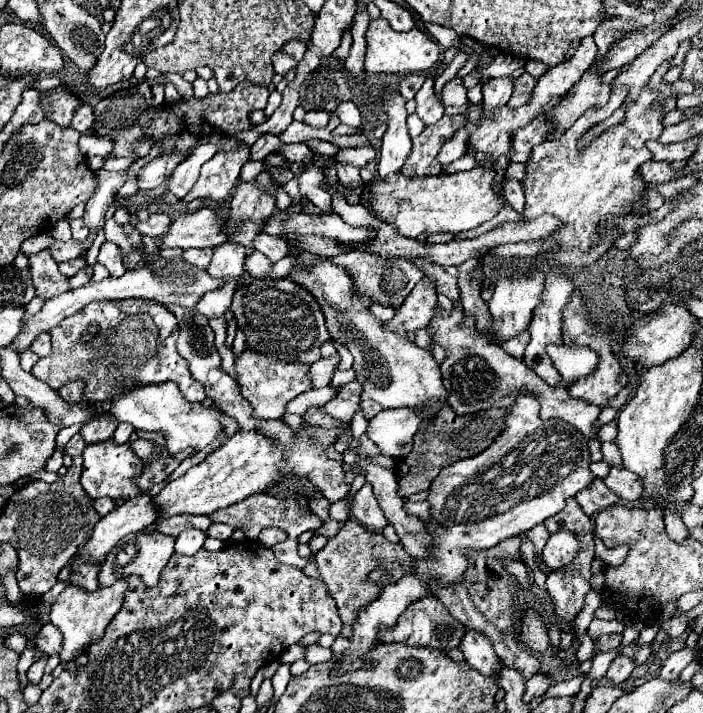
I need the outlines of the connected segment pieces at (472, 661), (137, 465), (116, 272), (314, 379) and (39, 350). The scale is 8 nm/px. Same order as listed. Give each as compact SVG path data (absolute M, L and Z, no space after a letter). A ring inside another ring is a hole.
M465 630L461 644L459 644L459 650L463 652L465 662L471 668L493 678L495 664L499 658L497 658L497 654L495 654L495 650L493 650L493 646L485 634L475 632L475 630Z
M111 440L107 442L99 442L99 444L91 444L85 448L83 452L83 474L81 474L81 486L87 492L87 496L91 500L109 496L113 500L129 500L135 498L139 494L143 494L143 490L137 486L135 478L141 476L143 472L143 462L139 456L135 456L127 444L113 444Z
M103 242L101 250L99 250L99 256L97 256L97 262L101 262L111 276L123 276L125 274L125 266L123 266L123 260L121 260L121 252L119 248L113 244L113 242Z
M335 354L331 358L321 358L319 362L311 364L311 368L309 368L309 380L311 380L313 388L323 388L323 386L327 386L331 382L337 362L339 362L339 354Z
M41 332L41 334L33 340L31 350L33 350L37 356L47 356L47 354L51 354L51 336L49 336L49 332Z

